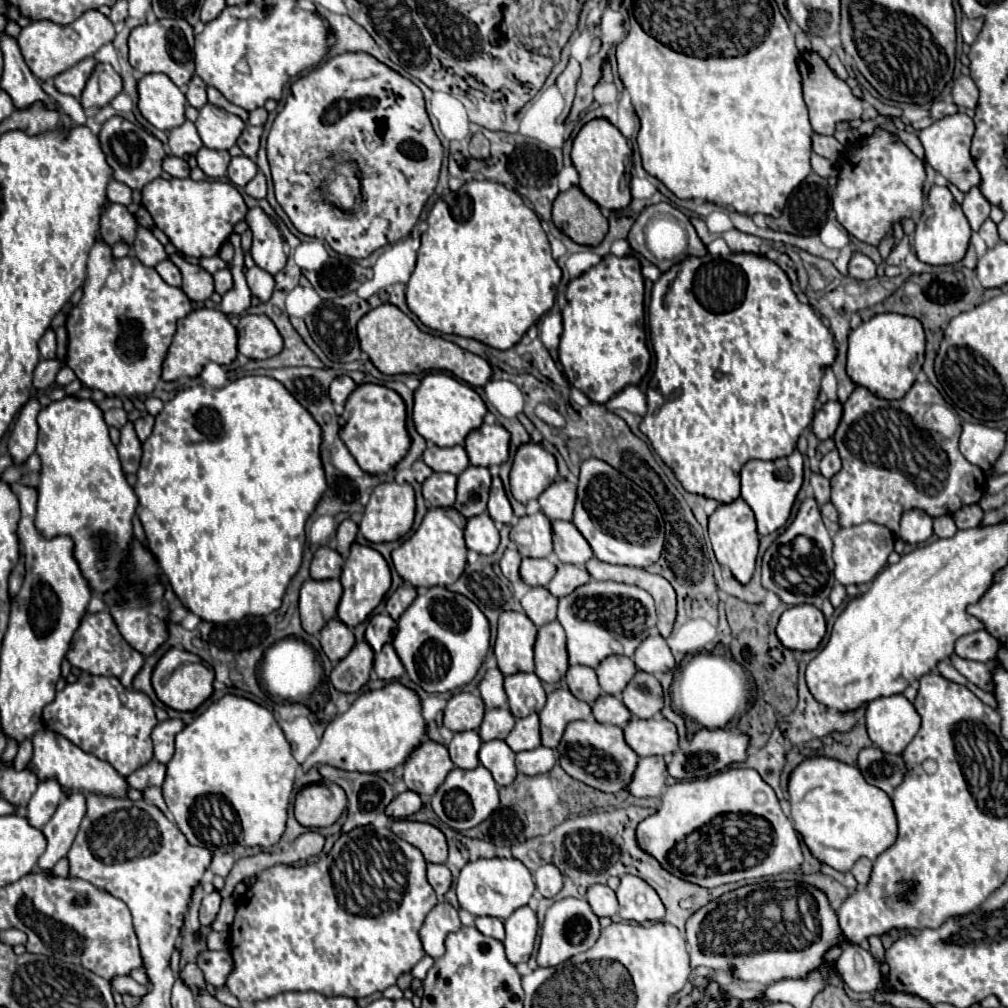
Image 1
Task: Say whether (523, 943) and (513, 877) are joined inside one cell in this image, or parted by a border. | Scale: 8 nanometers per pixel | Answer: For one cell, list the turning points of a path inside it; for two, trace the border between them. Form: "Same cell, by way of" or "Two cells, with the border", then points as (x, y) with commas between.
Two cells, with the border (503, 921), (509, 918), (509, 916), (511, 916), (511, 914), (513, 914), (513, 912), (517, 910), (517, 908), (521, 908), (521, 906), (527, 905)

